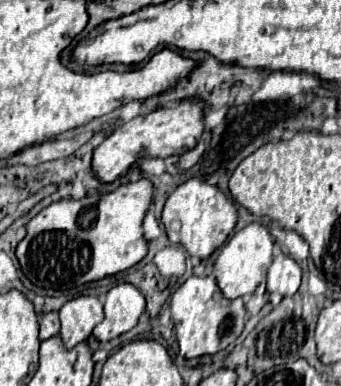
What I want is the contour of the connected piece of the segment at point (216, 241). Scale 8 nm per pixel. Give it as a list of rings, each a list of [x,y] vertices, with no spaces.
[[[188,179],[180,187],[176,187],[172,195],[166,199],[162,211],[162,223],[166,227],[170,243],[182,245],[190,255],[200,259],[210,257],[218,247],[224,245],[228,235],[236,227],[236,217],[238,211],[234,201],[218,187],[208,185],[200,179]]]

